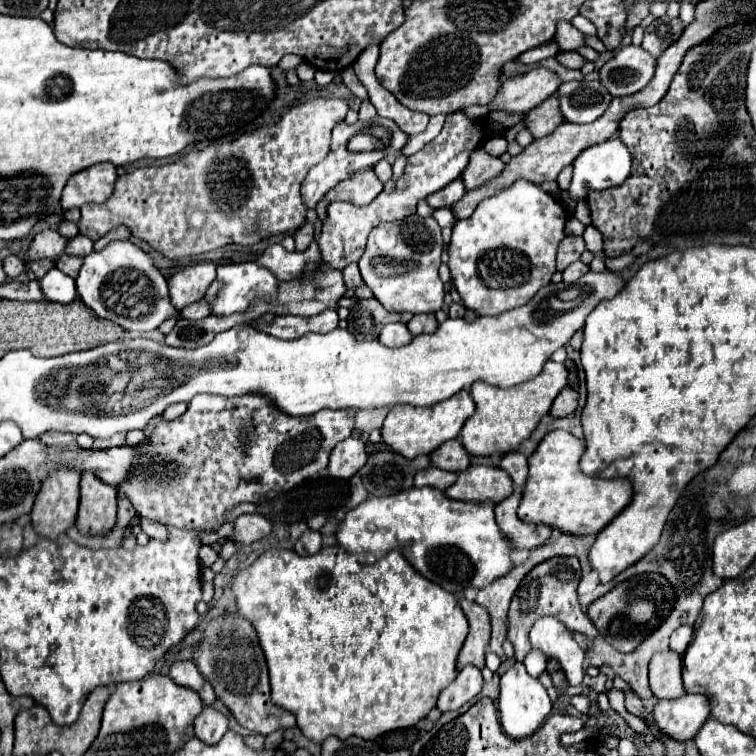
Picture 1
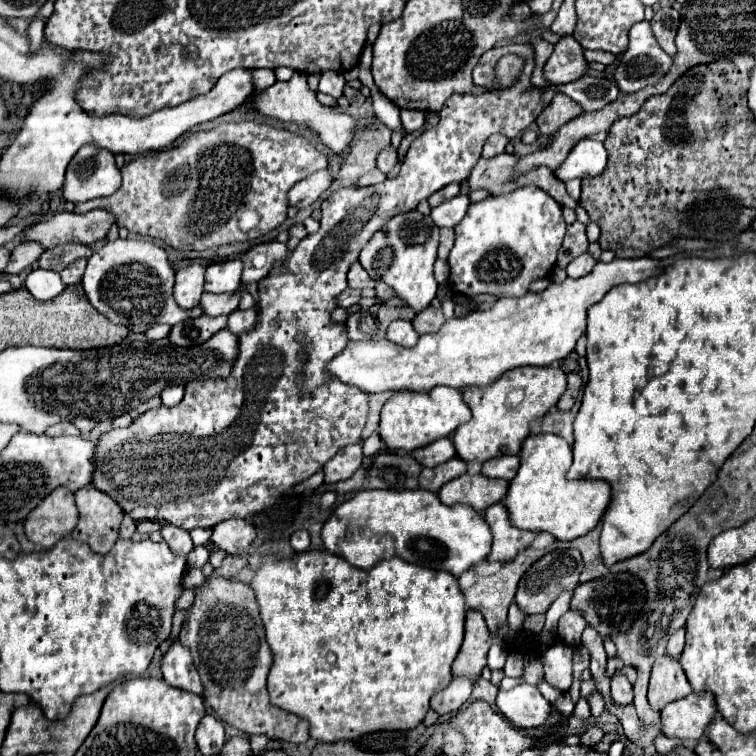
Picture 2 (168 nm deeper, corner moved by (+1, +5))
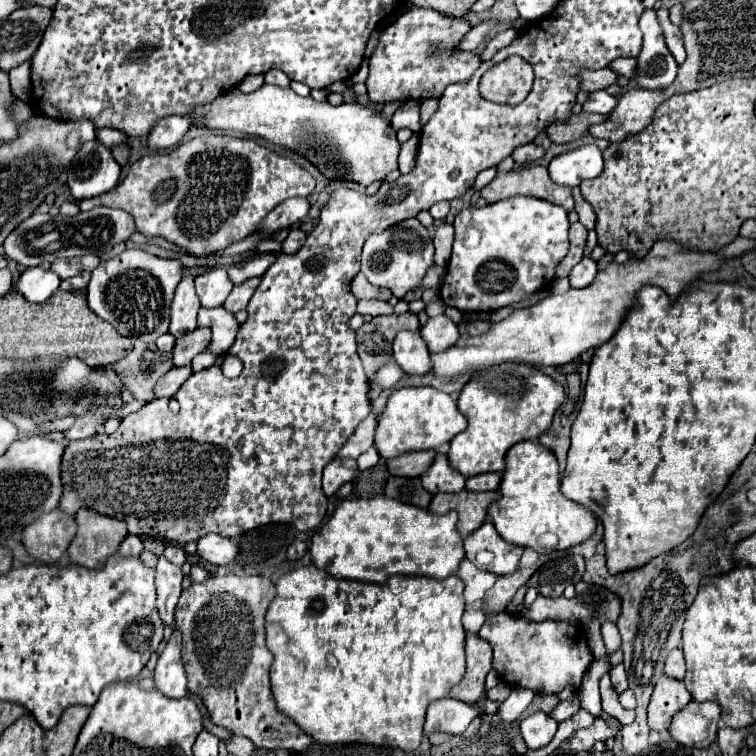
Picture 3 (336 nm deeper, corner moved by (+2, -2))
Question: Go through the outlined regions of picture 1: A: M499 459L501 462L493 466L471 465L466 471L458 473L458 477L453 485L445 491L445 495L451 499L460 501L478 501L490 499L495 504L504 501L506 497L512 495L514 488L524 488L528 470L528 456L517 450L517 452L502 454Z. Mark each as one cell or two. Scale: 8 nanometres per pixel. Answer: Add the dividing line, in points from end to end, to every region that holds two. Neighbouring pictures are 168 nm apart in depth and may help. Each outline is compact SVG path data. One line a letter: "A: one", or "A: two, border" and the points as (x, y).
A: two, border (496, 463), (508, 475), (515, 486)

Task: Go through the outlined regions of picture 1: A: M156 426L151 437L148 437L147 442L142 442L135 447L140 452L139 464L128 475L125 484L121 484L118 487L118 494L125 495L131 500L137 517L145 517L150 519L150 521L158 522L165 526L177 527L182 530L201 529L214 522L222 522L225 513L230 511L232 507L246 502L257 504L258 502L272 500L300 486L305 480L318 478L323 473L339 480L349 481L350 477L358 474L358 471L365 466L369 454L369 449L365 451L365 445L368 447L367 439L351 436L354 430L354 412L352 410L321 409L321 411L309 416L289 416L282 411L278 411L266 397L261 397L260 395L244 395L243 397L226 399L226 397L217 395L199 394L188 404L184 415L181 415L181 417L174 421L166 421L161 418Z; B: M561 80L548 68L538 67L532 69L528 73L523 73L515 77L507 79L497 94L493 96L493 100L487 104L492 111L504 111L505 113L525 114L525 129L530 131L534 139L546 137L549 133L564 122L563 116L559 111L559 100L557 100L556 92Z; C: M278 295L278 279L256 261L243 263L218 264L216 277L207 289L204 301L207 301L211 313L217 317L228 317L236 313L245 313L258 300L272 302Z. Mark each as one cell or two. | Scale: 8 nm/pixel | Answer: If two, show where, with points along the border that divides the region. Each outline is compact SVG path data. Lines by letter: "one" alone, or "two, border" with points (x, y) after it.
A: two, border (350, 436), (343, 438), (330, 451), (325, 472)
B: two, border (555, 94), (547, 96), (526, 114)
C: one

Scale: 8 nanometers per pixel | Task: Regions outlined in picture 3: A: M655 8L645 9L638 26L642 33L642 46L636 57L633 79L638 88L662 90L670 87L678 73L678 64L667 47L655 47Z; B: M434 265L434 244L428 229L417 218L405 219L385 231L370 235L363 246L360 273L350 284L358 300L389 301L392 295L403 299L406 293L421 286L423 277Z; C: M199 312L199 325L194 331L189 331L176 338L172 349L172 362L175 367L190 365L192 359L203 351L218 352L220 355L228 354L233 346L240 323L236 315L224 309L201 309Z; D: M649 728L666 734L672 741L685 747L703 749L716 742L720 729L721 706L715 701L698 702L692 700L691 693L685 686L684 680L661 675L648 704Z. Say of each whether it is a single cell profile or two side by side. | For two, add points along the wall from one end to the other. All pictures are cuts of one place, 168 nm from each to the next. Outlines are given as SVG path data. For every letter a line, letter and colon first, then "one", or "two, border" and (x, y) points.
A: one
B: two, border (360, 272), (374, 286), (385, 287), (392, 294)
C: two, border (203, 327), (206, 326), (211, 332), (208, 349)
D: two, border (692, 700), (687, 702), (670, 719), (666, 734)

